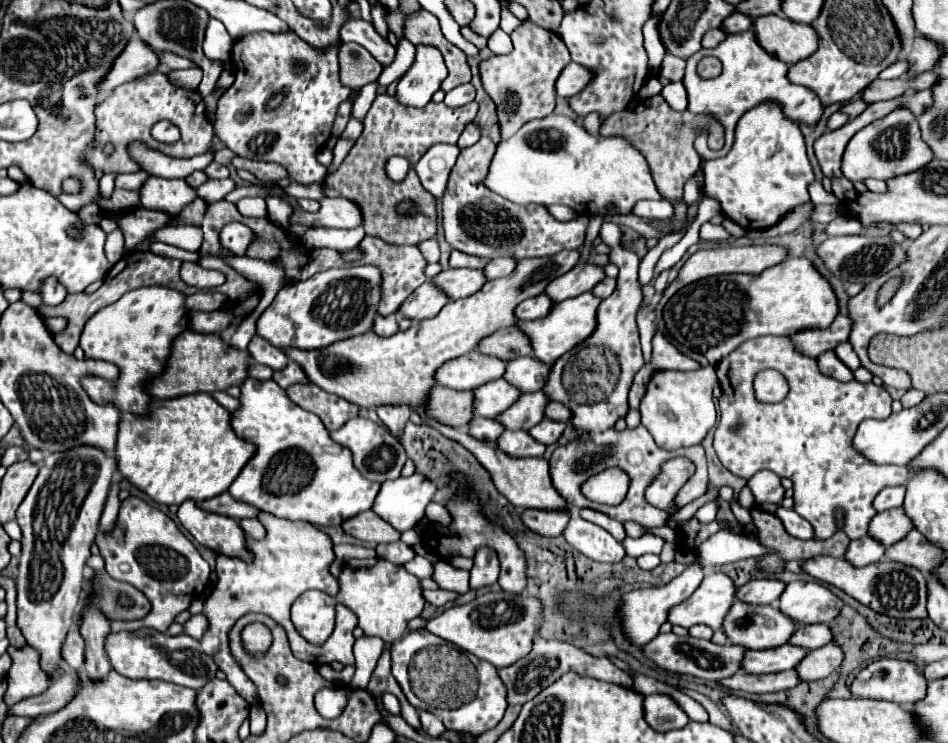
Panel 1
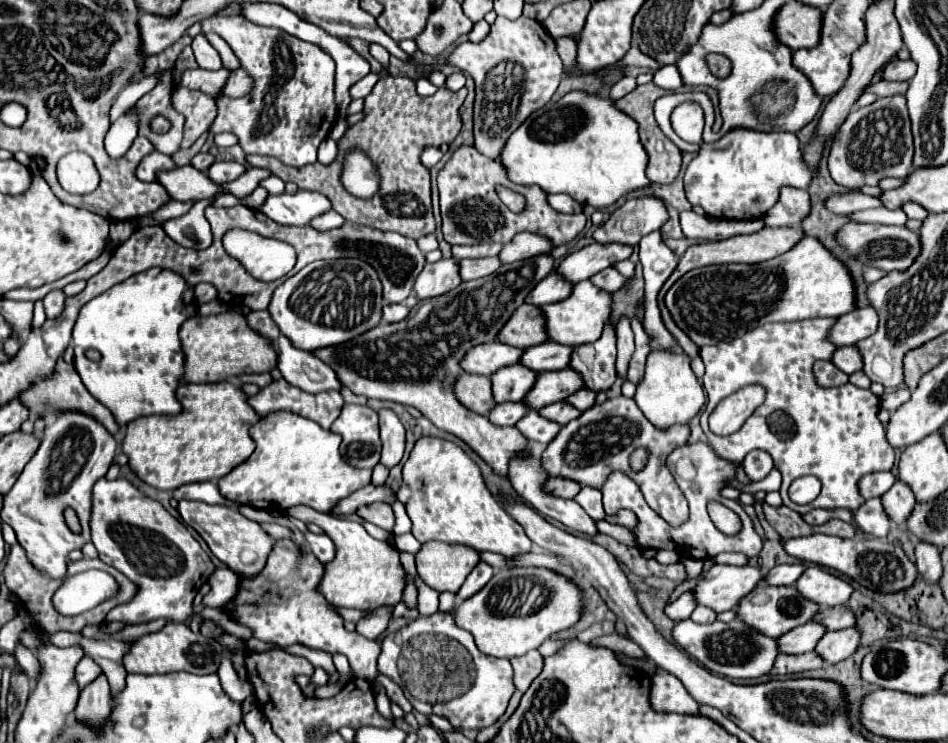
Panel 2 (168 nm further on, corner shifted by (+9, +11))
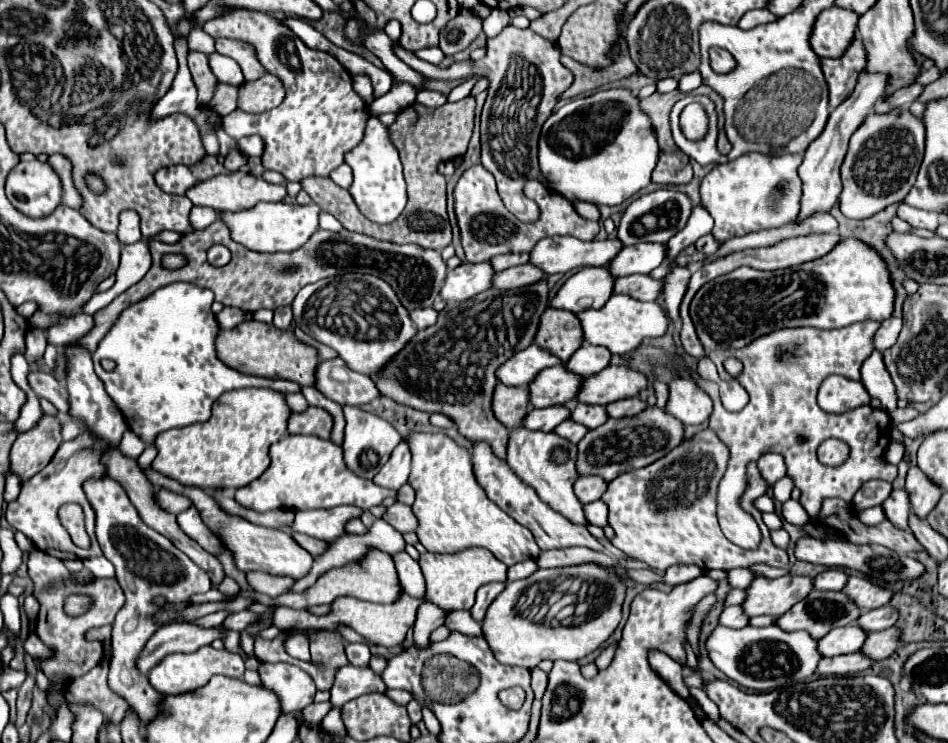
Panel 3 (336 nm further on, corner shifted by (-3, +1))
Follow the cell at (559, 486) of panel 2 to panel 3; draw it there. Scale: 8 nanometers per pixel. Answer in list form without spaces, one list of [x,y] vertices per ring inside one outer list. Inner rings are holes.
[[[580,476],[576,480],[576,496],[580,498],[582,504],[588,504],[588,502],[594,502],[594,500],[600,500],[600,496],[606,492],[606,482],[600,478],[600,476]]]

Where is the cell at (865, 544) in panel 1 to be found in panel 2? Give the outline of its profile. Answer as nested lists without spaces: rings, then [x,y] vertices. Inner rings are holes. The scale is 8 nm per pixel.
[[[880,498],[866,500],[866,504],[858,508],[858,512],[854,514],[854,526],[860,528],[866,536],[874,536],[874,538],[884,538],[888,534],[890,520],[882,510]]]

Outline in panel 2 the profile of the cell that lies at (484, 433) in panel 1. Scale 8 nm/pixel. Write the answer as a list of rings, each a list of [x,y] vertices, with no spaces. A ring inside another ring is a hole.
[[[508,402],[508,404],[496,404],[492,412],[488,412],[488,420],[496,426],[514,426],[522,416],[526,414],[526,406],[522,402]]]

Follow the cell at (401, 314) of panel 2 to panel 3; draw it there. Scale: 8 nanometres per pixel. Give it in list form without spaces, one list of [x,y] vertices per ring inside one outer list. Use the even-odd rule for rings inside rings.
[[[420,308],[420,310],[410,312],[410,318],[412,318],[412,322],[414,322],[420,330],[424,330],[424,328],[428,328],[428,326],[436,324],[438,312],[436,312],[434,308]]]

